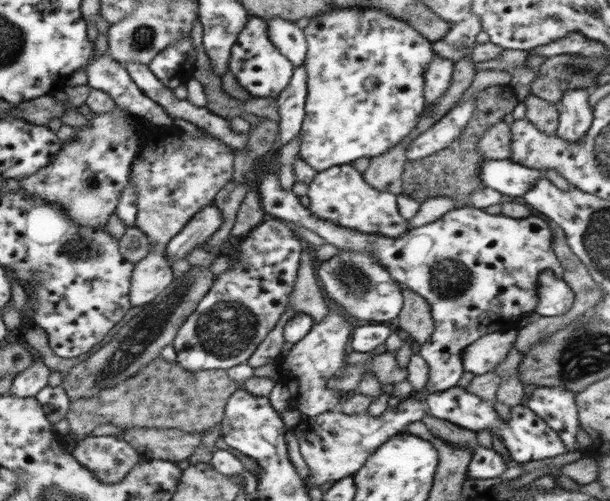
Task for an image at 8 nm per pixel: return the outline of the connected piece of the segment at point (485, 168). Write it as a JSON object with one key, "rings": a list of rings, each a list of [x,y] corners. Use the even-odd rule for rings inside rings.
{"rings":[[[485,160],[478,165],[483,186],[517,198],[527,194],[543,176],[537,169],[511,160]]]}

